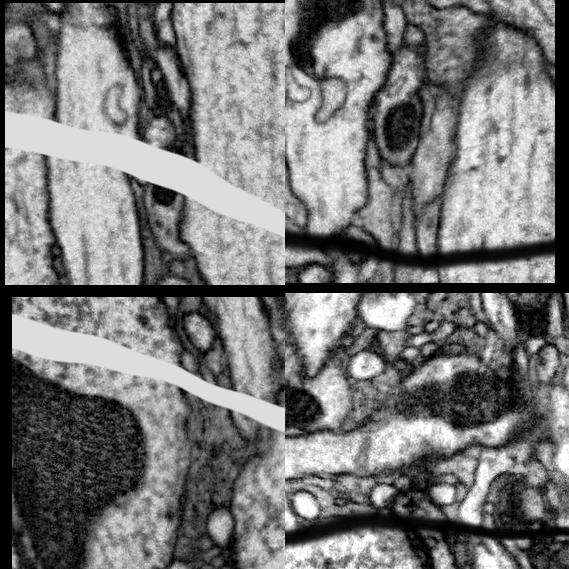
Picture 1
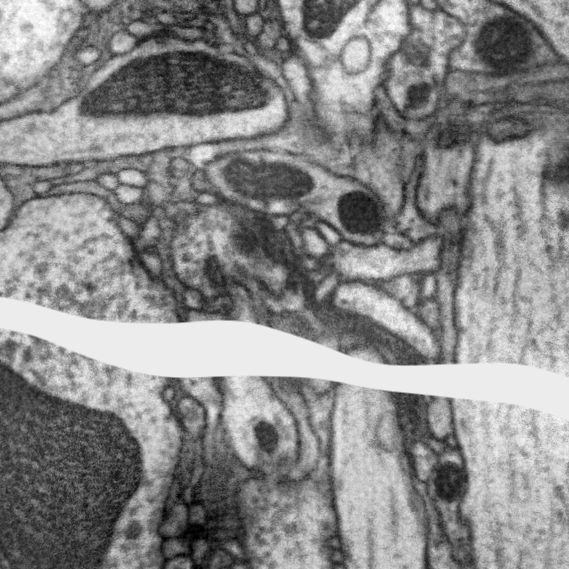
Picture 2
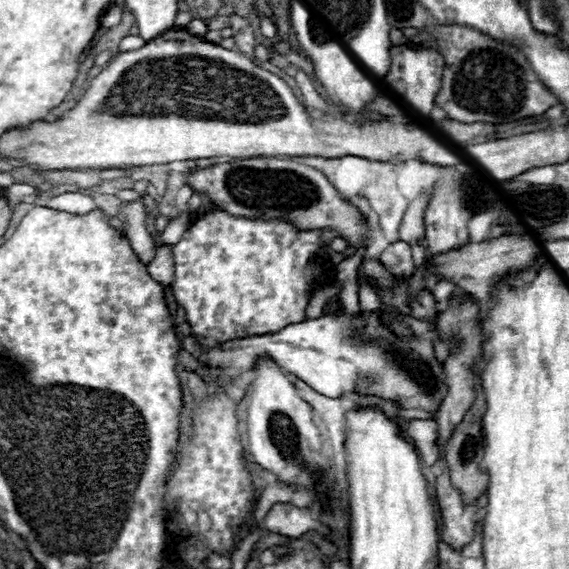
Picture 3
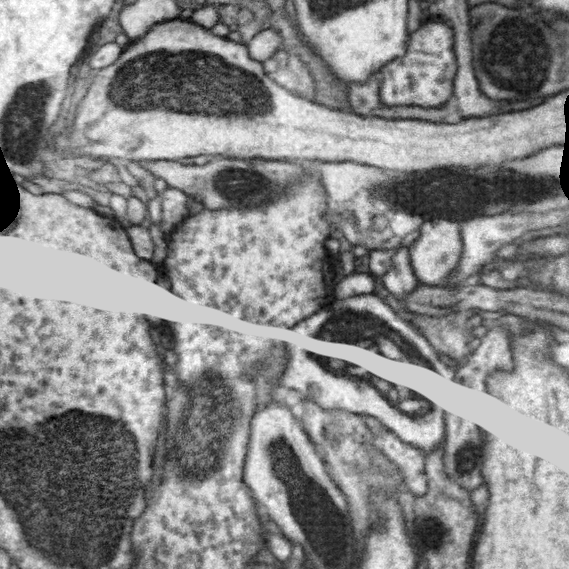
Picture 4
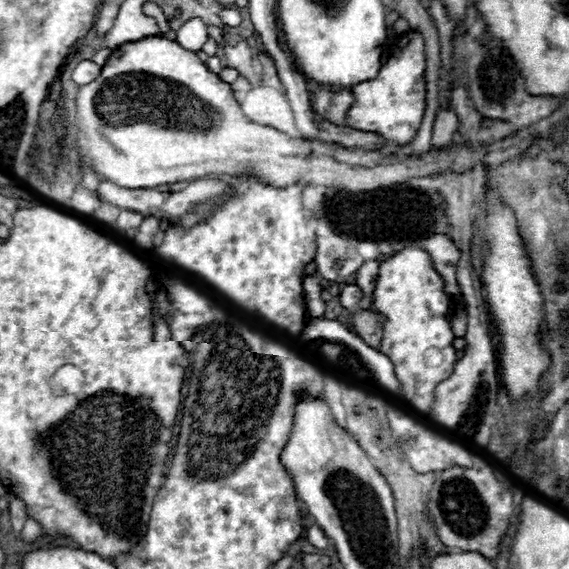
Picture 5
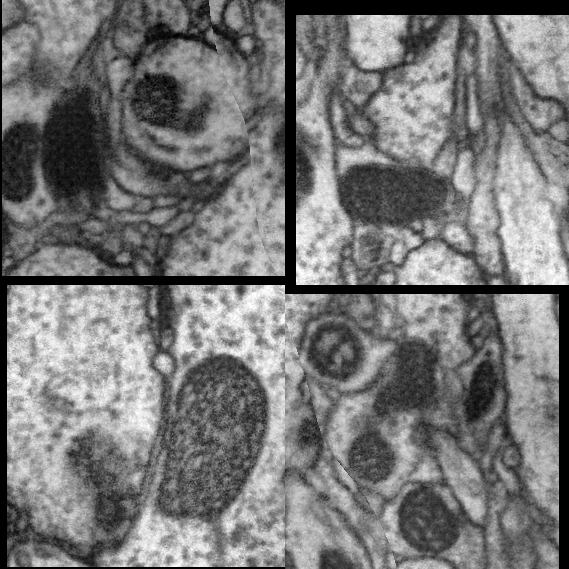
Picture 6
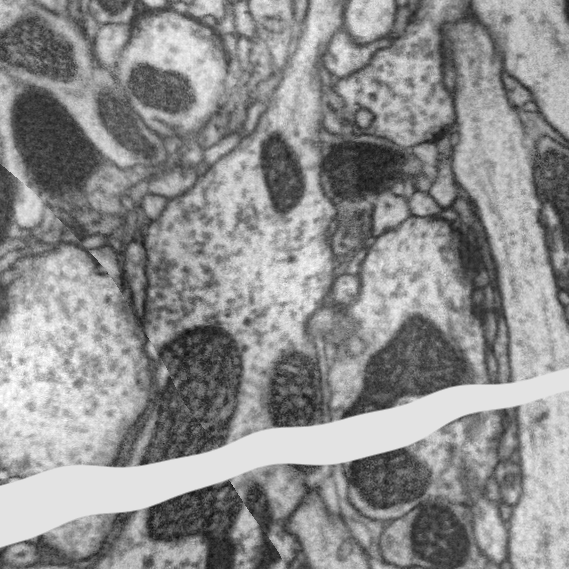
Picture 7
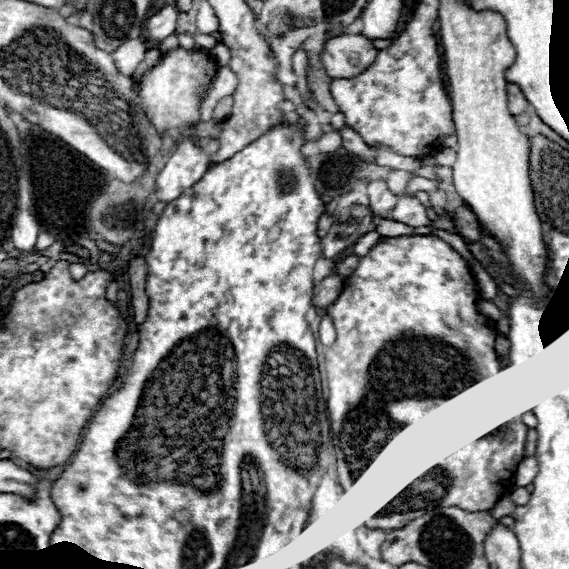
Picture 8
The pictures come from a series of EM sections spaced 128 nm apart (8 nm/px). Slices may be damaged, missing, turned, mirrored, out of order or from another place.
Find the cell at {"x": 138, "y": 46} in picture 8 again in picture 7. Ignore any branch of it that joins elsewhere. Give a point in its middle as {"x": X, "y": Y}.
{"x": 110, "y": 38}

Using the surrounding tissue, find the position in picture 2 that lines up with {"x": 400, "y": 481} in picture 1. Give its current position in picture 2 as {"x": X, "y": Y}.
{"x": 116, "y": 159}

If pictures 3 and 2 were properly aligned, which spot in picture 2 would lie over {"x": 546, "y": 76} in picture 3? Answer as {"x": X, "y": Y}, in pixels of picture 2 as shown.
{"x": 568, "y": 41}

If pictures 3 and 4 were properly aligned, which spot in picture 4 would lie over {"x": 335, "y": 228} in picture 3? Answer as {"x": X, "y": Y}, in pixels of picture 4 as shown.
{"x": 326, "y": 229}

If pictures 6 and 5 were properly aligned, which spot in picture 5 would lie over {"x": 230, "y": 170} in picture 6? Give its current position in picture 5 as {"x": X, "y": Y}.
{"x": 202, "y": 180}

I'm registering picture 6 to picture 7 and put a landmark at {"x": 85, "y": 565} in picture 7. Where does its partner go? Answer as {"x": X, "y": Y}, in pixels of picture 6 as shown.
{"x": 81, "y": 538}

